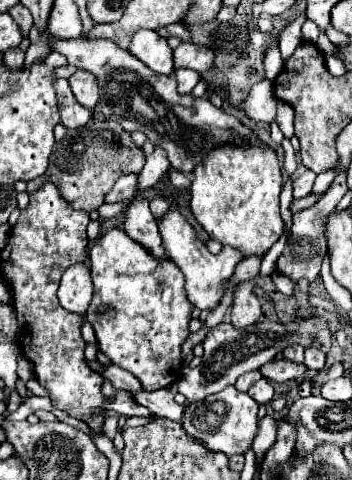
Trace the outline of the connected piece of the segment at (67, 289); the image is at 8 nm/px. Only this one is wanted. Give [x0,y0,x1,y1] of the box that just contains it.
[57,263,93,315]

